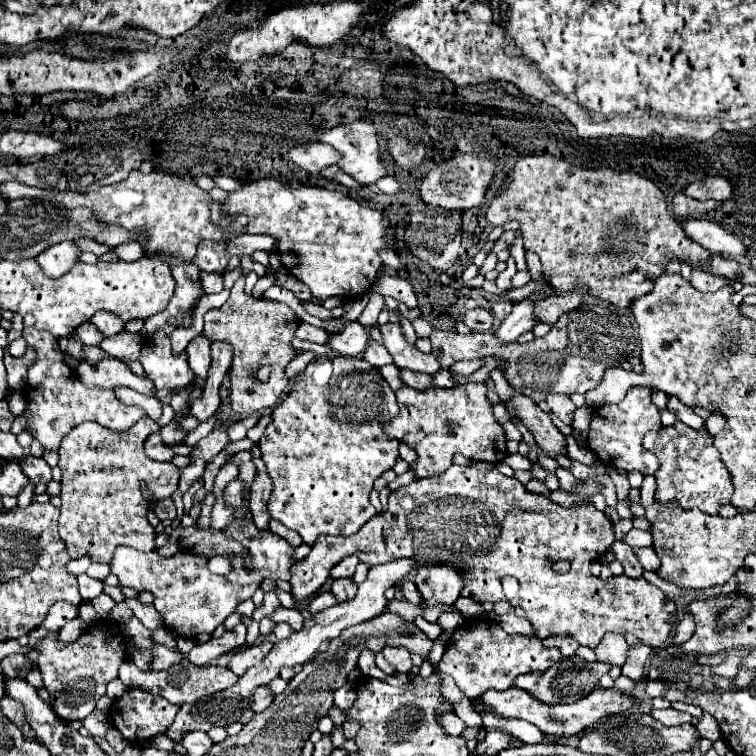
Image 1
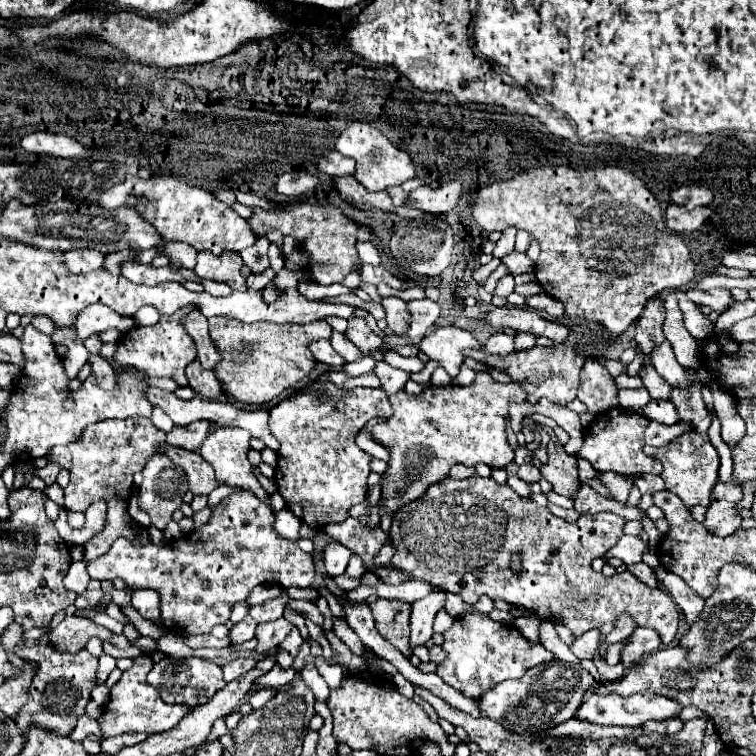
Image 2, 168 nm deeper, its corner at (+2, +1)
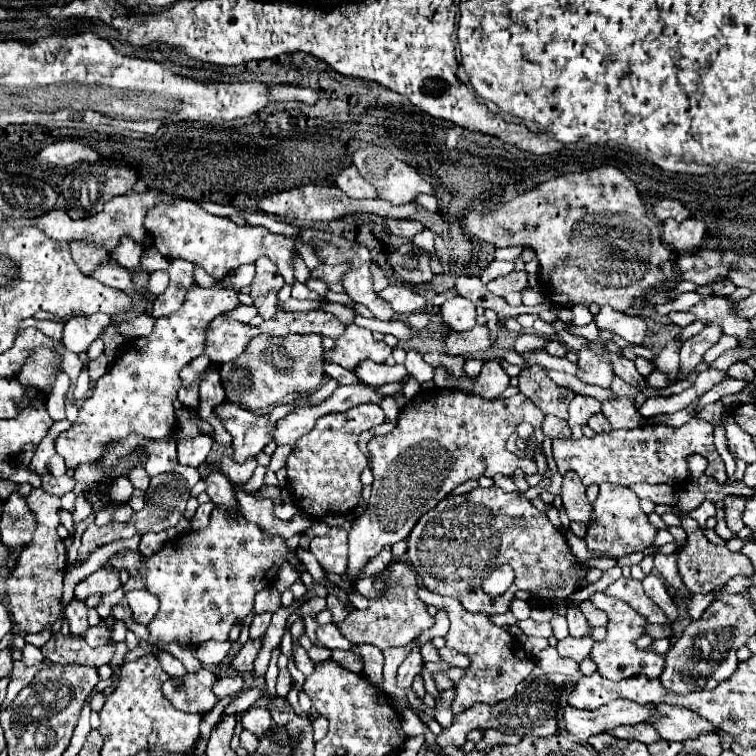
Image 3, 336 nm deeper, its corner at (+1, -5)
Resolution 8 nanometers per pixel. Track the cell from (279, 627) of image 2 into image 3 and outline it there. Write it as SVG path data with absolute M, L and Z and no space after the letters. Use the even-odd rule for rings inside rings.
M257 639L257 641L247 641L247 643L243 645L243 649L237 653L237 657L233 659L233 667L237 669L239 675L253 671L253 663L255 663L255 659L257 659L257 655L259 655L261 645L263 645L261 639Z

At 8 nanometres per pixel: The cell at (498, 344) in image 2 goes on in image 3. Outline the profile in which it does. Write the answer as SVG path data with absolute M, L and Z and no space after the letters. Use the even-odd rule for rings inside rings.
M489 359L483 363L477 383L479 385L473 389L475 395L481 395L485 399L497 399L509 387L509 375L497 359Z

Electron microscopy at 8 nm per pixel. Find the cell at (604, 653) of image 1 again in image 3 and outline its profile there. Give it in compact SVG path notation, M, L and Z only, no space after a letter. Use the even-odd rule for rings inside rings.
M569 635L557 643L557 651L561 657L569 657L569 659L575 659L577 663L581 663L585 657L589 657L593 643L595 643L595 639L591 635L583 635L583 637Z

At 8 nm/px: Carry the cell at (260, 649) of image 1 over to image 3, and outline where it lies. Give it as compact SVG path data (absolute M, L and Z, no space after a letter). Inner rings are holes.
M241 675L221 677L221 679L217 679L217 683L215 683L213 691L215 691L215 695L217 695L219 699L223 699L223 697L227 697L227 695L231 695L231 693L239 691L243 685L245 685L245 681L243 681L243 677L241 677Z

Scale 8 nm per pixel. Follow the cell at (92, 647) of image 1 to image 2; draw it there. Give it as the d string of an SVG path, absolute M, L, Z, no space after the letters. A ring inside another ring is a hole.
M36 645L36 649L32 649L30 659L38 663L38 673L32 679L28 703L18 711L18 717L14 717L16 727L22 735L26 735L32 725L56 735L70 735L76 727L76 719L86 713L90 691L96 687L98 659L84 657L84 649L80 653L70 655L58 649L50 649L50 645Z

